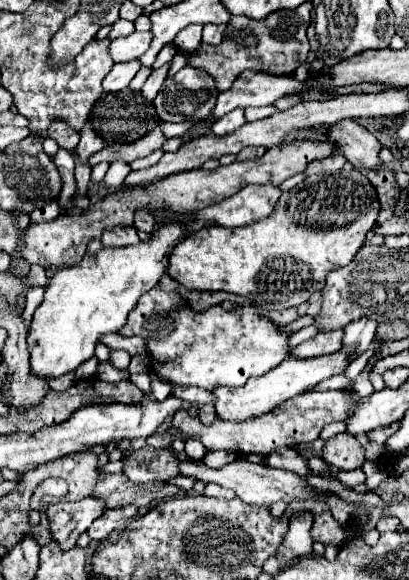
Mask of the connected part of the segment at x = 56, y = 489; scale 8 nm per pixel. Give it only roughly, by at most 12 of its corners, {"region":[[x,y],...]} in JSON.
{"region":[[44,480],[32,496],[30,520],[40,520],[44,498],[62,498],[68,492],[66,480]]}

